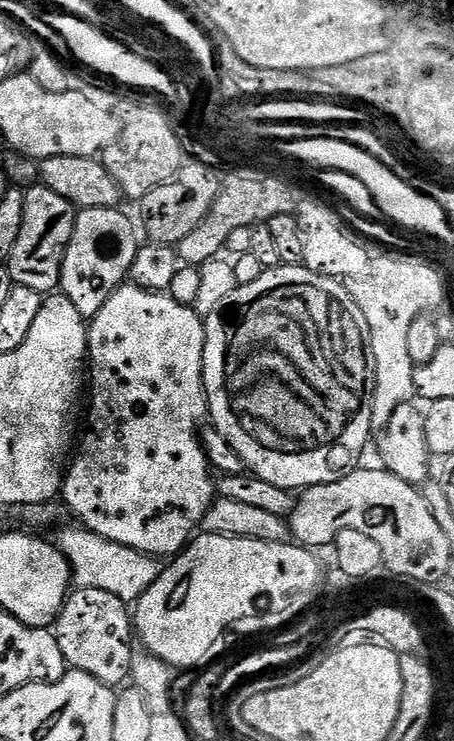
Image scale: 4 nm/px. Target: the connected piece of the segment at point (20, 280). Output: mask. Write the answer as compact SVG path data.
M42 182L25 191L22 230L14 246L14 254L10 254L6 265L13 285L30 286L30 290L38 290L41 294L52 294L59 289L62 262L66 246L74 234L77 211L76 205Z

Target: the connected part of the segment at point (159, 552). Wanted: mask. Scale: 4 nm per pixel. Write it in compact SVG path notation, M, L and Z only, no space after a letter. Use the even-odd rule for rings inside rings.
M125 282L117 292L110 294L106 306L102 306L102 310L98 310L96 317L88 324L87 363L90 365L90 380L92 376L92 409L88 412L88 433L85 434L80 449L78 449L79 444L75 449L64 474L62 500L66 508L68 503L69 510L80 519L77 521L88 531L110 542L130 546L134 550L157 558L175 557L188 547L203 525L204 515L212 508L212 501L218 496L214 469L208 461L203 446L200 445L200 429L209 419L208 399L204 389L204 347L206 346L204 321L205 317L199 316L193 305L178 302L167 291L148 291L131 282Z

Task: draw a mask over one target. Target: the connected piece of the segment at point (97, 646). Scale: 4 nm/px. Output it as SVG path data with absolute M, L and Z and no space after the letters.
M76 588L65 600L54 631L58 650L62 650L69 669L90 674L109 686L123 685L129 679L134 651L134 616L122 598L107 590Z

